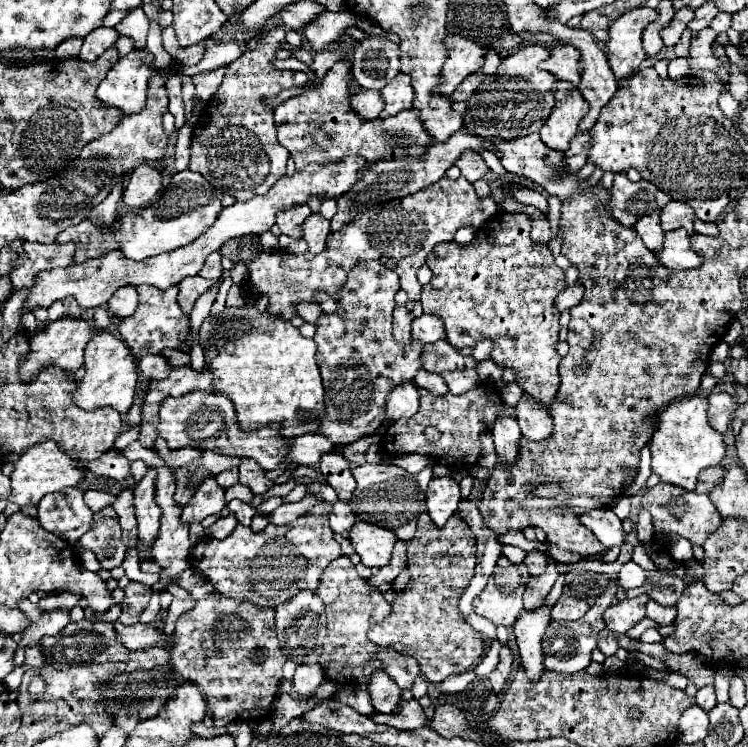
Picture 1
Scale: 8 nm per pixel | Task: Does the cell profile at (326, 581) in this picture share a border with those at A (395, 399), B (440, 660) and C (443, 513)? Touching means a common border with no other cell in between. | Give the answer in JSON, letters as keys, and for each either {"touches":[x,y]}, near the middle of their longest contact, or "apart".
{"A":"apart","B":{"touches":[389,647]},"C":"apart"}

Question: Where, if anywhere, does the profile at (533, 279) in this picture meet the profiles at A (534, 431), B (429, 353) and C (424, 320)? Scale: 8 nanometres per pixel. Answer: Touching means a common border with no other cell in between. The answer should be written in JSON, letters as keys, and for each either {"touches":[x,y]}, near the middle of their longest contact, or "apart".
{"A":{"touches":[537,400]},"B":{"touches":[450,344]},"C":{"touches":[442,321]}}

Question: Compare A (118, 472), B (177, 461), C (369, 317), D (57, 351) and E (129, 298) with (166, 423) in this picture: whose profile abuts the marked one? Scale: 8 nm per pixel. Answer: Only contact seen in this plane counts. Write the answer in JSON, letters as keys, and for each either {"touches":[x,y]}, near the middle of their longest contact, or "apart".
{"A":"apart","B":{"touches":[178,448]},"C":{"touches":[327,437]},"D":"apart","E":"apart"}

